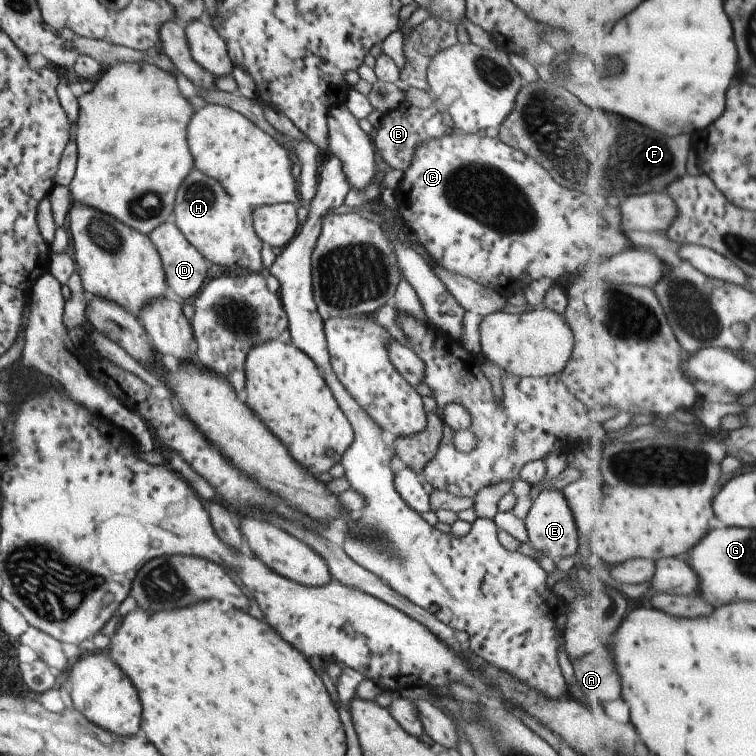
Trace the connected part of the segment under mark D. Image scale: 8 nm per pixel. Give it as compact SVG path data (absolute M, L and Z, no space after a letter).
M171 221L156 226L148 237L159 255L167 288L185 302L189 302L207 280L205 270L209 263L185 240L182 232Z

